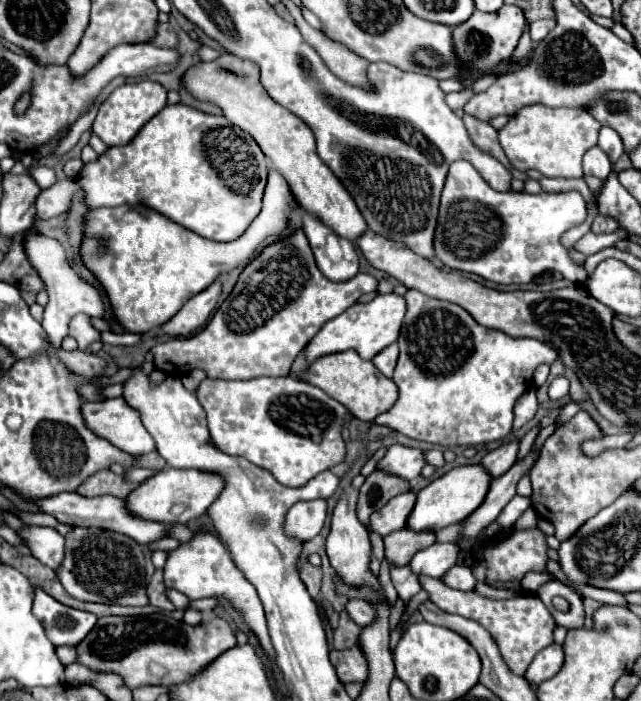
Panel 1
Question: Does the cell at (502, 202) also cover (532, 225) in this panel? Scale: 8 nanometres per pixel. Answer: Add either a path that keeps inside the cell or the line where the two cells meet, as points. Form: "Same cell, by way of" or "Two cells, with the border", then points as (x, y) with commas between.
Same cell, by way of (518, 210)

